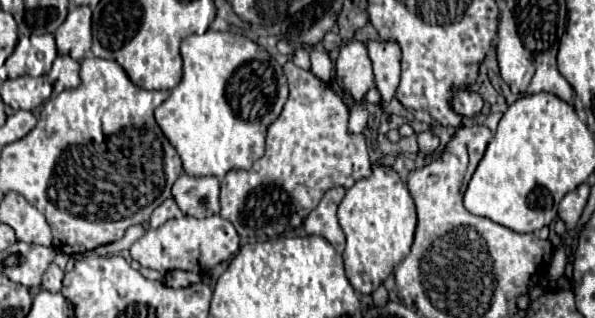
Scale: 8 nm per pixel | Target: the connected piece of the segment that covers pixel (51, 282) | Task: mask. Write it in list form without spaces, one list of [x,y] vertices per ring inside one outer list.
[[[53,261],[53,263],[49,265],[49,269],[45,271],[45,275],[43,275],[41,287],[47,289],[47,291],[51,291],[51,293],[57,293],[57,291],[61,289],[61,281],[63,281],[63,271],[61,271],[61,269],[57,267],[57,263]]]

